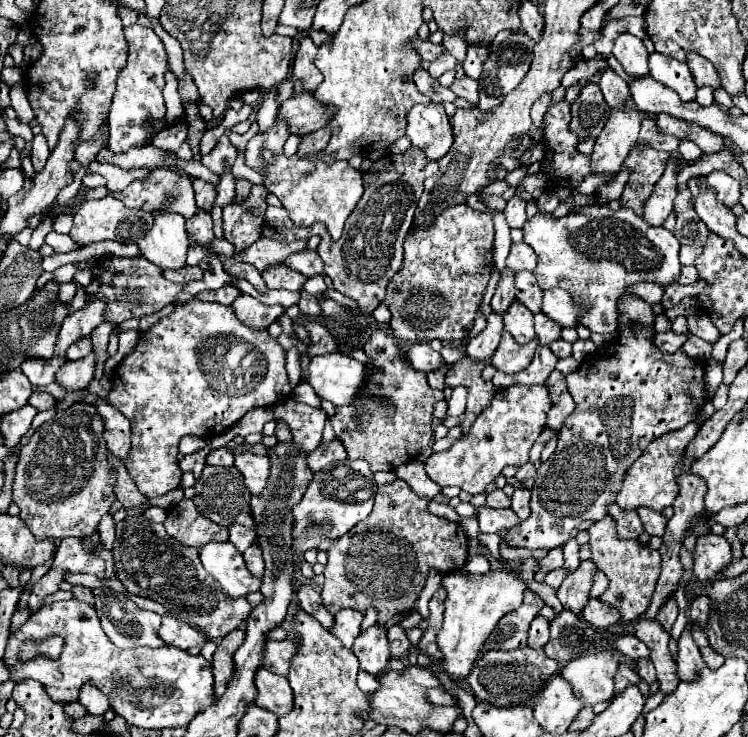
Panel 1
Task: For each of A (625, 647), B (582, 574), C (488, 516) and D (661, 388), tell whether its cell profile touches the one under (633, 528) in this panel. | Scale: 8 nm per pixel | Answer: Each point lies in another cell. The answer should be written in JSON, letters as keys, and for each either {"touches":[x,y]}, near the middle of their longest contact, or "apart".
{"A":"apart","B":"apart","C":"apart","D":{"touches":[607,508]}}

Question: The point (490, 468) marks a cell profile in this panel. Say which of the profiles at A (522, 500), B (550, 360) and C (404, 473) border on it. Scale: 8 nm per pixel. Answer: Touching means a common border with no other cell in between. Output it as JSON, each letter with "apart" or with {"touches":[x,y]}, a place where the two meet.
{"A":"apart","B":{"touches":[520,384]},"C":{"touches":[430,477]}}

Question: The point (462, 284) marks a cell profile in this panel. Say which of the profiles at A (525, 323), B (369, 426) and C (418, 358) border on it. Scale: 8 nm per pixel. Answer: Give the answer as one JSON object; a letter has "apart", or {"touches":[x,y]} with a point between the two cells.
{"A":"apart","B":{"touches":[393,336]},"C":{"touches":[419,342]}}

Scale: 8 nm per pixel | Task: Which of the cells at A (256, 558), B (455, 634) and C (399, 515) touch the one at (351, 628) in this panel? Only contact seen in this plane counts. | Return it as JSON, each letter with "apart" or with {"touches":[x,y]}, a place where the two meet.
{"A":"apart","B":"apart","C":{"touches":[350,608]}}

